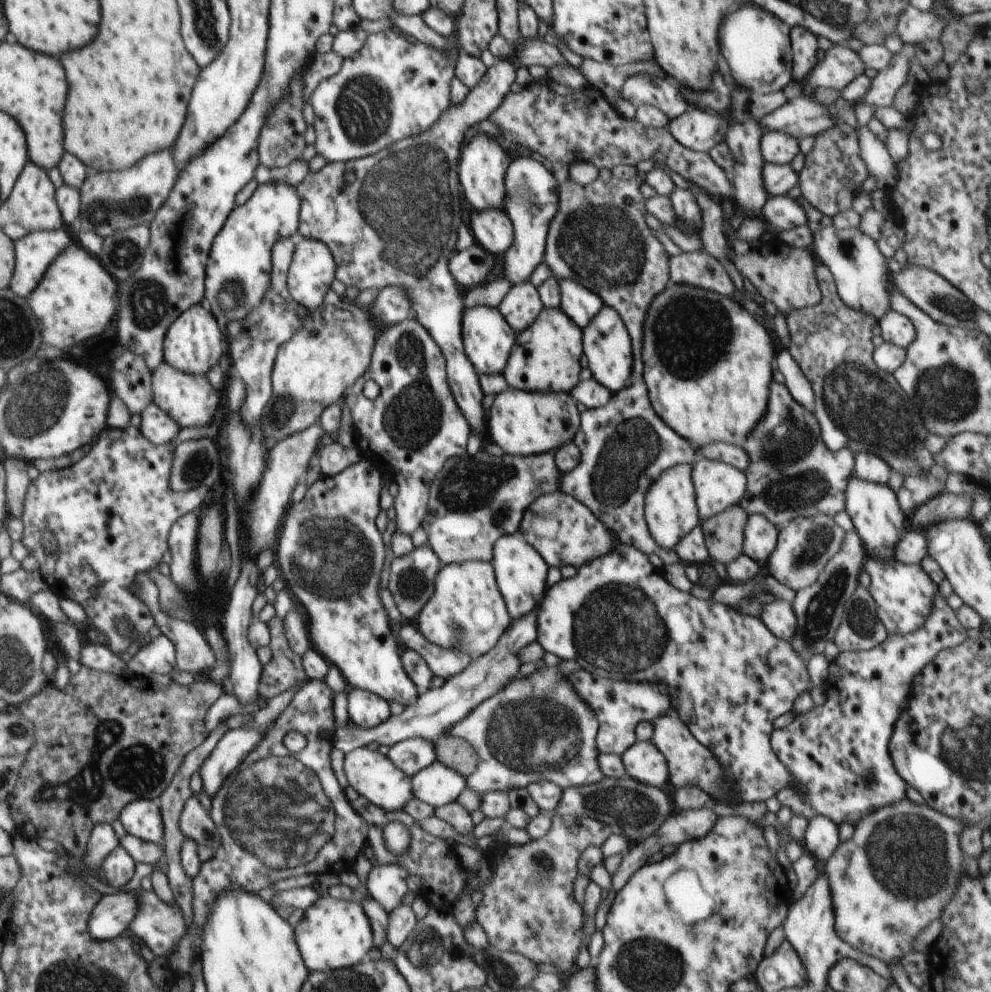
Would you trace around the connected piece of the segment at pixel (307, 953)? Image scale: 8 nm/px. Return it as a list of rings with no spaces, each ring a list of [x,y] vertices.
[[[321,896],[307,908],[294,930],[298,950],[310,972],[360,967],[373,947],[373,930],[363,906],[330,896]]]

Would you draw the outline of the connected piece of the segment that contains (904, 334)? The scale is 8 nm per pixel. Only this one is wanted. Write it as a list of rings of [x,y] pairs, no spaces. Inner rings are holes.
[[[894,310],[888,311],[879,321],[884,341],[908,350],[916,338],[916,329],[909,318]]]

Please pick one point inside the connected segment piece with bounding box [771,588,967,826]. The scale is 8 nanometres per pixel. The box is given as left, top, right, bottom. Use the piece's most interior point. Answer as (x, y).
(838, 755)

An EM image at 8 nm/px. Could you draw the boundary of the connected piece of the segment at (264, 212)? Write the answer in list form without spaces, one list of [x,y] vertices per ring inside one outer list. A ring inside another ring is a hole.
[[[270,181],[258,185],[247,202],[235,206],[222,230],[215,236],[205,268],[205,296],[201,304],[222,324],[222,336],[226,336],[226,324],[243,320],[252,308],[265,303],[265,292],[271,281],[271,252],[280,239],[297,238],[300,214],[300,197],[292,185]]]

